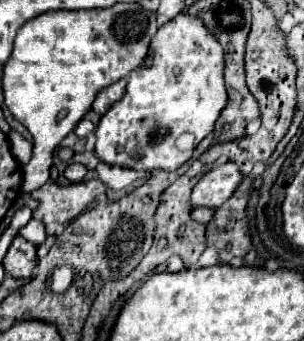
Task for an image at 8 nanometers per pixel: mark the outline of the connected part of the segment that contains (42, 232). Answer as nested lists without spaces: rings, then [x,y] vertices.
[[[32,219],[24,229],[20,229],[20,235],[28,241],[32,241],[34,245],[42,245],[46,239],[46,229],[44,223],[40,223],[38,219]]]

